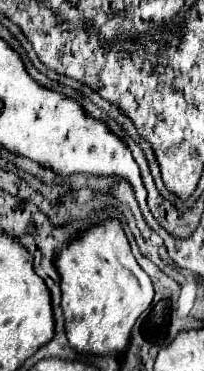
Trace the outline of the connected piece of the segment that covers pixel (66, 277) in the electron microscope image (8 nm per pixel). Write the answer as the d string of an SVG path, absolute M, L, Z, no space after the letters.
M104 219L88 227L80 239L62 247L56 257L60 273L66 337L72 349L92 355L118 355L126 349L130 331L154 297L150 277L136 263L118 219Z

